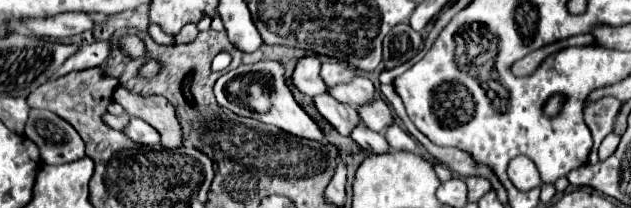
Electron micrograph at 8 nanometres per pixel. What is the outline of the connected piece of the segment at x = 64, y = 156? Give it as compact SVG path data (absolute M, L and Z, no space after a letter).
M31 110L25 136L41 148L45 164L69 164L85 158L85 142L77 130L51 110Z

